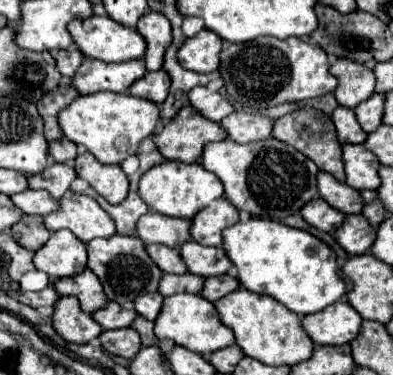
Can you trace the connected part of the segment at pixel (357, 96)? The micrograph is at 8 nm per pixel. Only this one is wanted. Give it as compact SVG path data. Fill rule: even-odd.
M339 58L331 64L329 72L337 78L337 88L333 94L339 106L355 108L359 102L373 94L373 74L367 66Z

